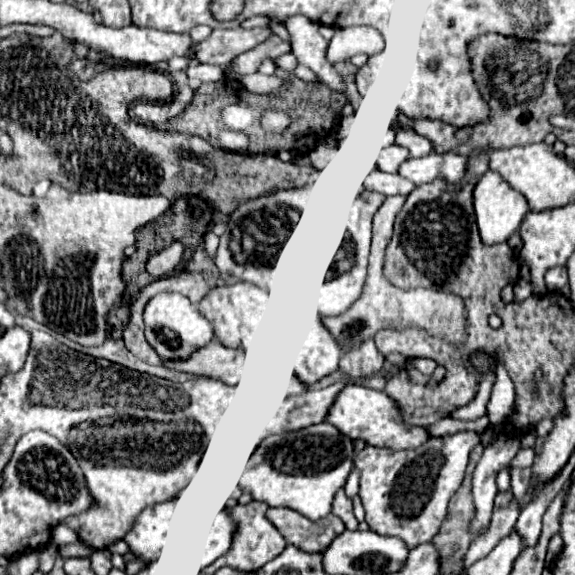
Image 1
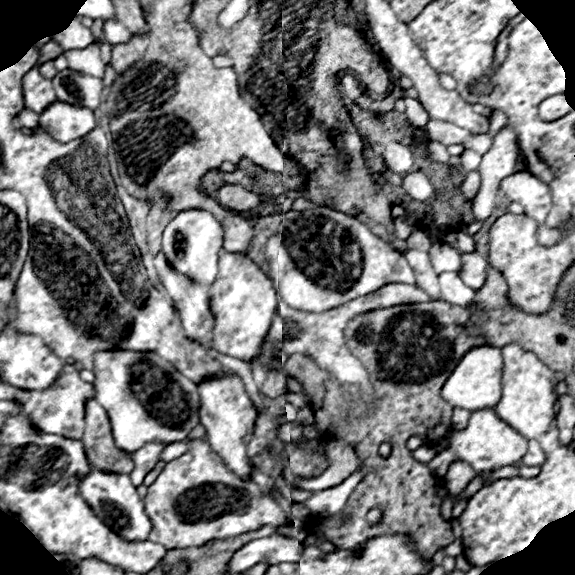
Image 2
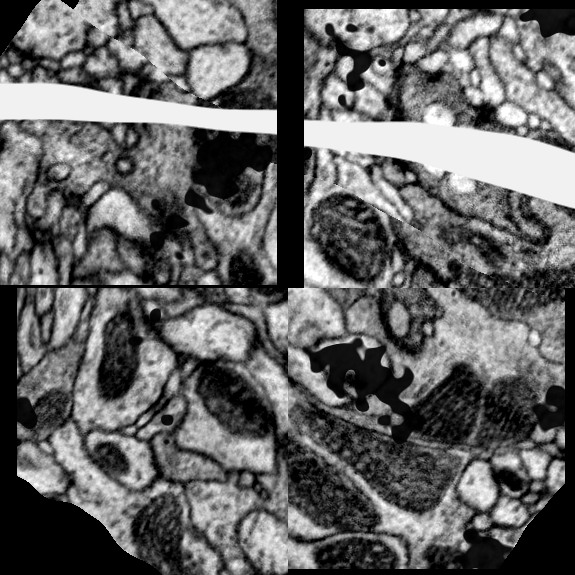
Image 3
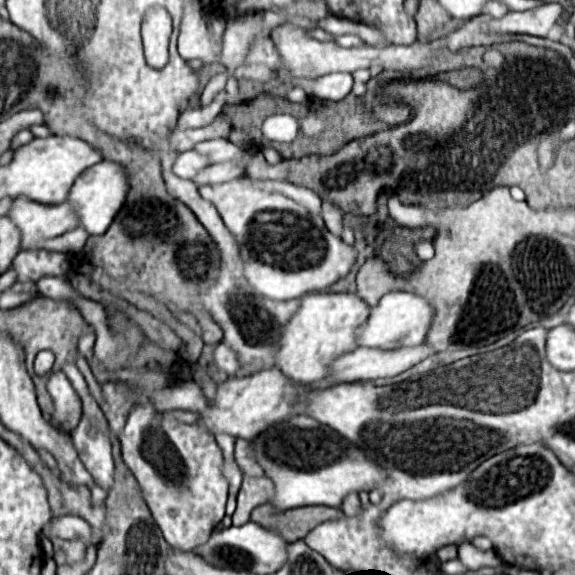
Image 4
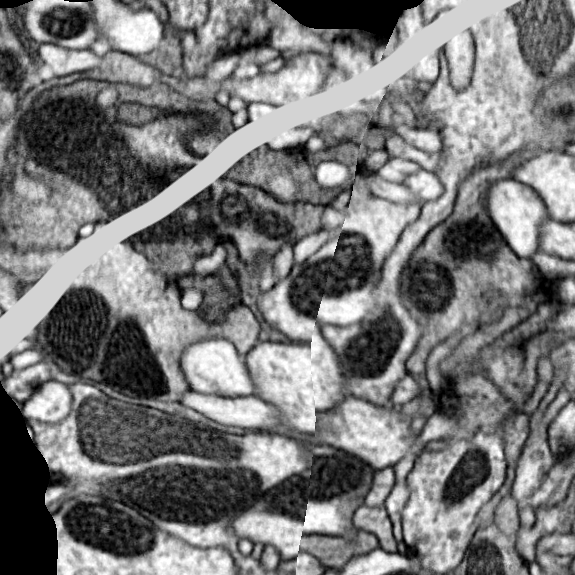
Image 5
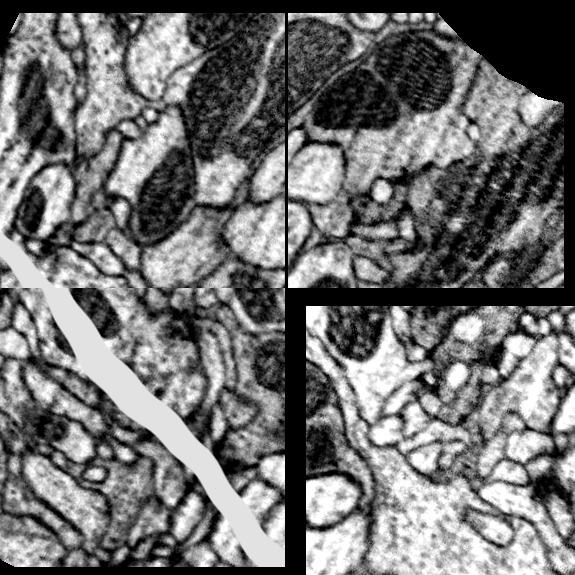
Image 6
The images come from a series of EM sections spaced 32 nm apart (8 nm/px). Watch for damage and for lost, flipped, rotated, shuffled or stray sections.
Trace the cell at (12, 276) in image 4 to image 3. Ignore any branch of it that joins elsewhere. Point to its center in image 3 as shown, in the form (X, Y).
(75, 59)

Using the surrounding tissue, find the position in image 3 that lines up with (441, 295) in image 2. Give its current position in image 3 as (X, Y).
(327, 105)

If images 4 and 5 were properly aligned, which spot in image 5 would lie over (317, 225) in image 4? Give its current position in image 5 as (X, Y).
(297, 273)

